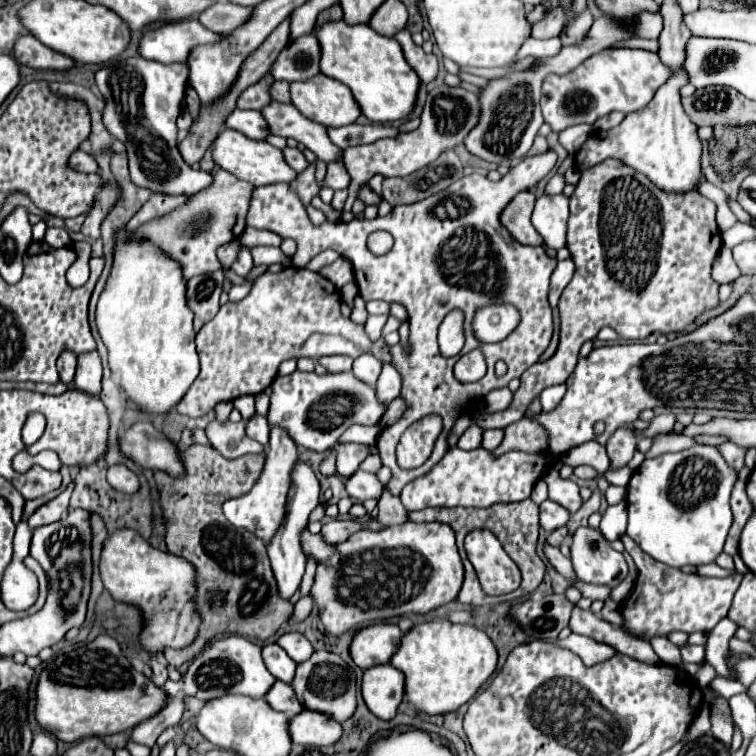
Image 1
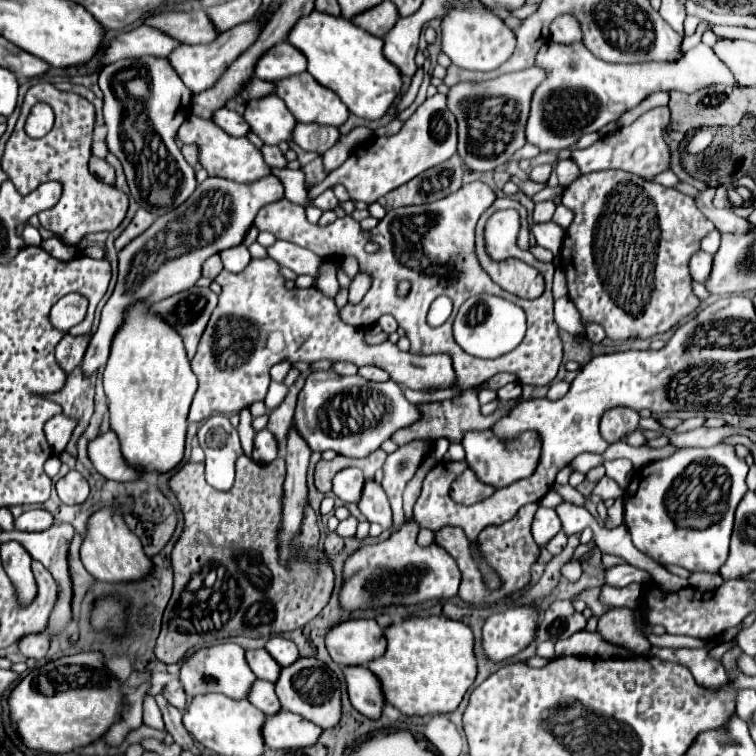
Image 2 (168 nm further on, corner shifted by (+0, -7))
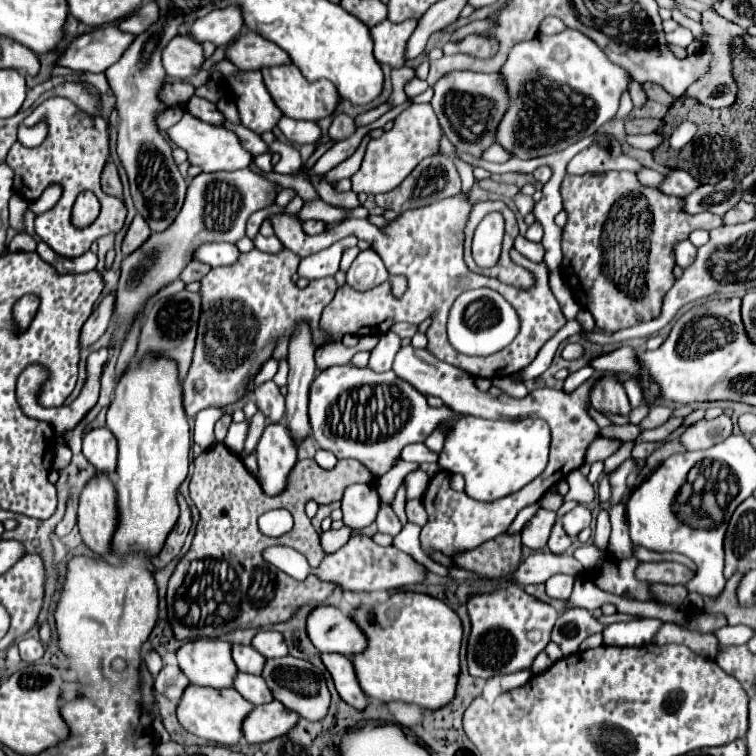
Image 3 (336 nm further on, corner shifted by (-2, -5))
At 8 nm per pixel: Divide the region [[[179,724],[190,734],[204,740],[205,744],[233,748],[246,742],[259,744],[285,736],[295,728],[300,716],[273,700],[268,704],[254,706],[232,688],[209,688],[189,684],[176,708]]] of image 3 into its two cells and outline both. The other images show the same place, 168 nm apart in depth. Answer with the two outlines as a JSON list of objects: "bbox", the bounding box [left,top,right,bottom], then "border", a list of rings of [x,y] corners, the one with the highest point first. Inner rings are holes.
[{"bbox":[176,684,254,748],"border":[[[189,684],[177,705],[176,716],[187,732],[203,739],[205,744],[233,748],[243,743],[243,721],[254,708],[234,687],[216,689]]]},{"bbox":[243,700,299,744],"border":[[[278,700],[255,706],[243,721],[243,742],[259,744],[285,736],[295,728],[299,719],[295,711],[286,708]]]}]

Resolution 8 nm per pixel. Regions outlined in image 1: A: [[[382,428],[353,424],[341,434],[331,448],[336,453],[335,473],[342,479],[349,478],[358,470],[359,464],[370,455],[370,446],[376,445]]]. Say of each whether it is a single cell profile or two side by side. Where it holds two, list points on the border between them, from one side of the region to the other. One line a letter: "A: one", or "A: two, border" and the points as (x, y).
A: two, border (337, 442), (351, 441), (370, 445)

